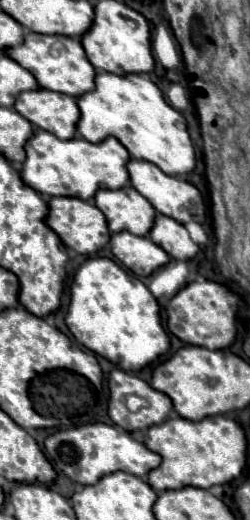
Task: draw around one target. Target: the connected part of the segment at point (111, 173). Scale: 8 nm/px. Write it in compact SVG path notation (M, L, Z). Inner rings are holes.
M33 128L33 136L25 144L27 158L23 162L21 178L27 186L35 188L39 194L49 196L73 196L81 200L91 200L97 190L109 188L117 190L129 182L125 164L129 162L129 152L117 138L105 138L99 144L87 142L83 138L59 140L55 134Z

